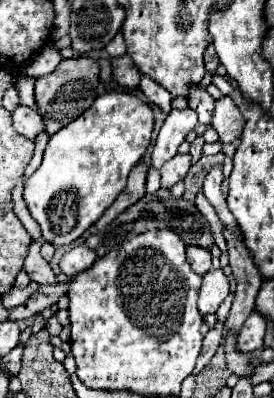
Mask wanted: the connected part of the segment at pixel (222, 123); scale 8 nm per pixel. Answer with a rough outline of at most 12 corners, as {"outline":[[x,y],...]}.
{"outline":[[228,95],[216,101],[210,125],[221,143],[240,137],[244,117]]}

